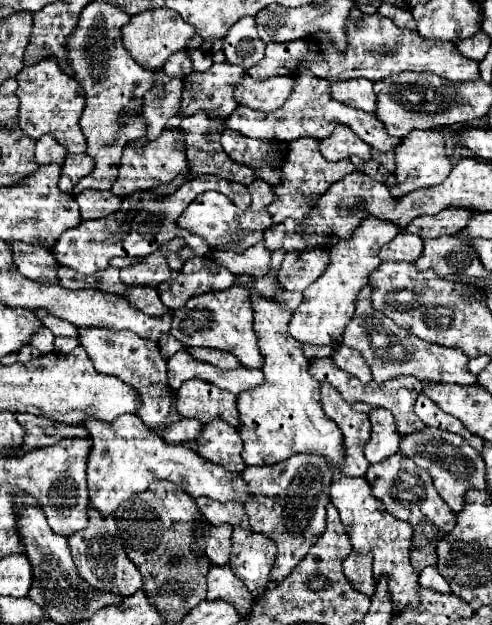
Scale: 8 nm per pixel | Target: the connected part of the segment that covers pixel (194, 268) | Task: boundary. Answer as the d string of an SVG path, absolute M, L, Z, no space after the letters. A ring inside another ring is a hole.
M192 257L186 261L176 279L168 279L156 287L160 301L176 311L186 305L190 297L208 293L208 291L224 291L236 283L236 275L228 269L216 265L208 257Z

